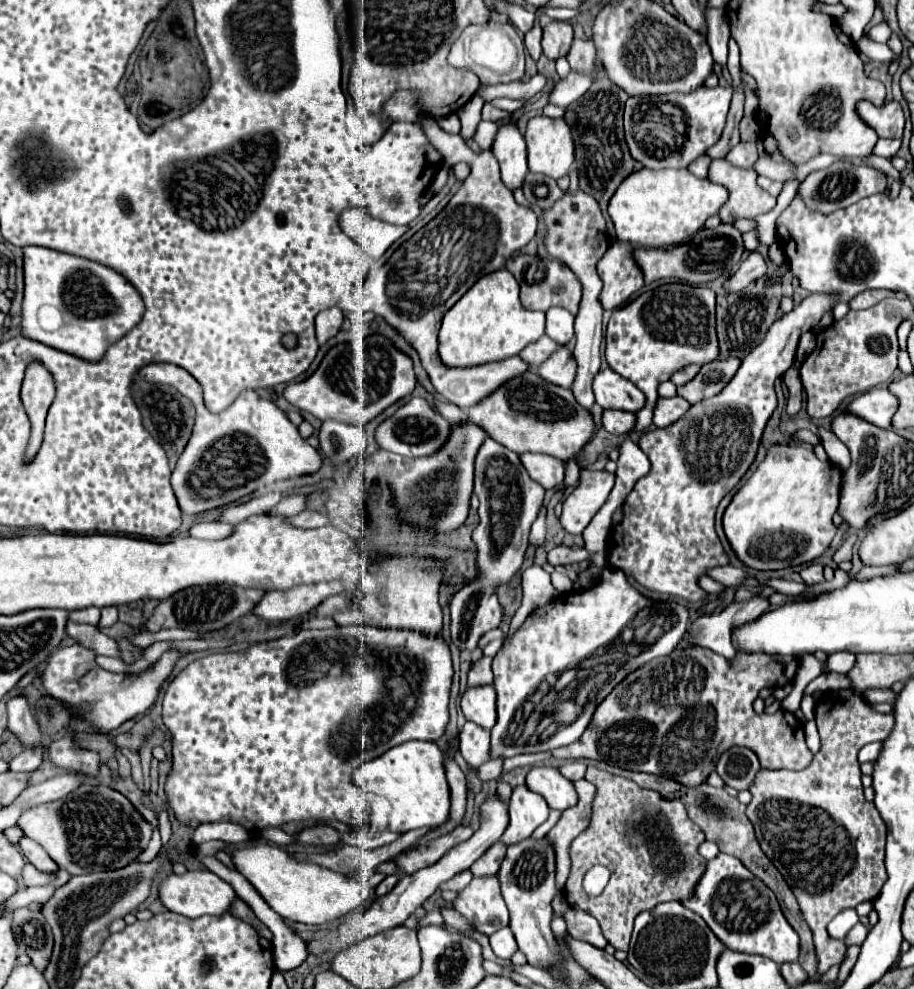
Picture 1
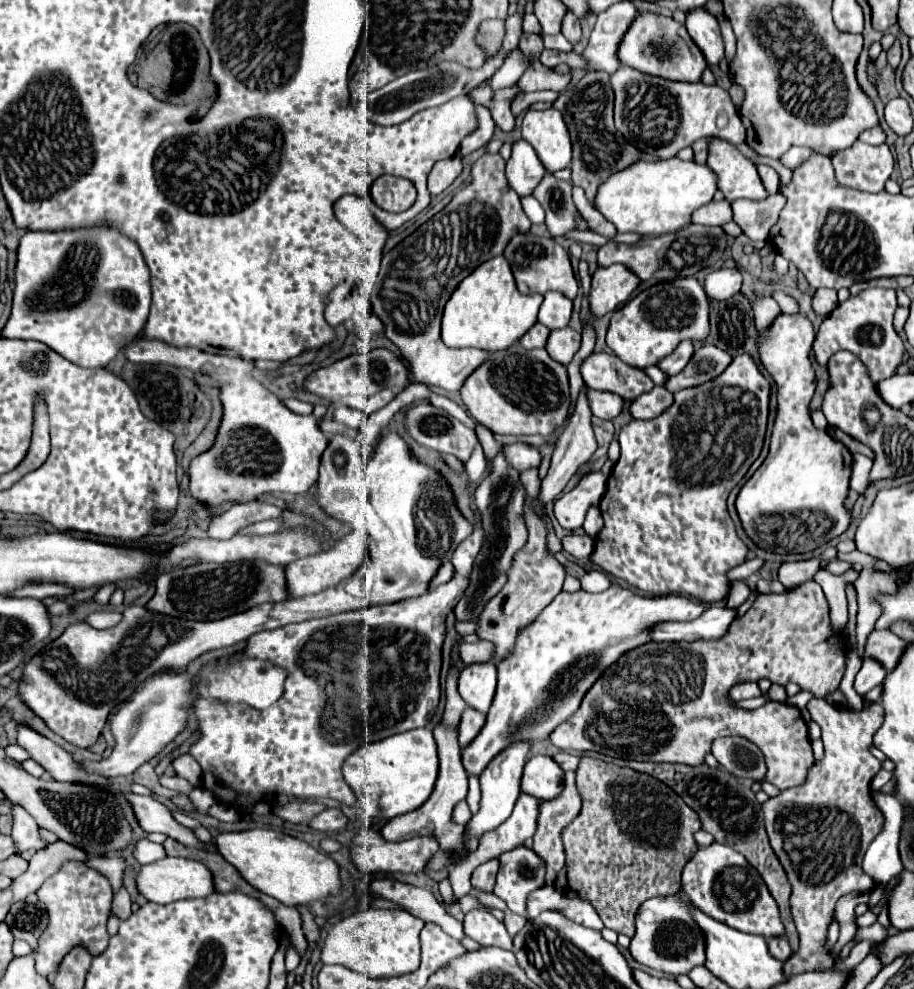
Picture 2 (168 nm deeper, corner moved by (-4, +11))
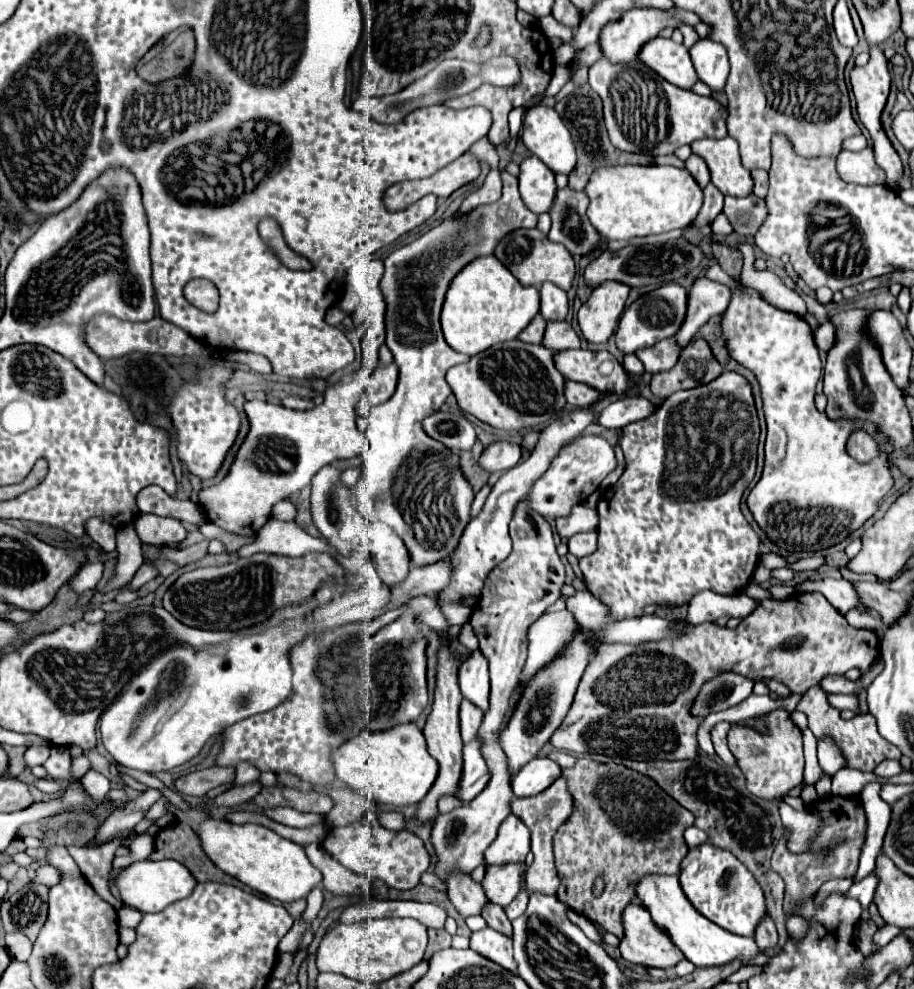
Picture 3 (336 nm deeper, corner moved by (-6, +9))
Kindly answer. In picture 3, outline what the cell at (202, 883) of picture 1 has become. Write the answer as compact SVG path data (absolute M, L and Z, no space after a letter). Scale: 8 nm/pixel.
M142 860L142 862L134 862L128 868L124 868L114 878L114 886L118 888L124 906L130 906L130 908L140 910L142 914L148 914L148 912L160 912L172 902L190 896L196 886L196 880L176 860L162 860L162 862Z

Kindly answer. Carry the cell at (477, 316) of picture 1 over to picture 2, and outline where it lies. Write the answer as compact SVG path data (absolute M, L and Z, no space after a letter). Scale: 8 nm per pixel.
M498 256L482 264L482 268L476 268L474 276L466 276L466 280L462 280L446 302L442 318L442 342L452 348L470 346L488 352L506 350L536 324L540 304L540 294L524 296L518 292L508 260Z

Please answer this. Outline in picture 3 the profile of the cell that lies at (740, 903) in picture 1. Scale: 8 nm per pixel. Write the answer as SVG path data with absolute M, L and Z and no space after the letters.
M704 842L696 848L690 848L686 858L680 864L680 886L690 900L690 904L708 920L718 924L720 928L738 934L752 936L760 918L766 914L764 894L754 880L754 876L746 870L746 866L728 850L716 848L710 842Z

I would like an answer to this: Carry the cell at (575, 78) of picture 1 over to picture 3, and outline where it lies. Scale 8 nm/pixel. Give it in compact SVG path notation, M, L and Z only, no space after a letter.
M674 6L670 10L630 10L628 14L624 14L624 18L620 22L610 22L610 26L604 26L604 30L600 32L600 46L602 46L604 56L610 62L630 62L630 60L636 60L642 46L646 42L650 42L652 38L656 38L662 30L666 30L666 28L674 30L674 28L680 28L682 24L696 26L700 22L697 14L682 10L678 6Z

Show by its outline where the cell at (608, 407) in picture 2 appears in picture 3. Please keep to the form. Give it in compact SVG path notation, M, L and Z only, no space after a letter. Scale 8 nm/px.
M566 380L566 382L564 382L564 396L566 396L566 402L568 402L570 406L584 408L584 406L594 404L600 394L598 394L598 390L592 388L592 386L586 386L586 384L574 382L574 380Z

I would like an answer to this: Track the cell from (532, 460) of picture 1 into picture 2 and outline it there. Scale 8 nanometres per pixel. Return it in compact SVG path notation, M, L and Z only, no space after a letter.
M514 442L504 446L506 456L510 456L510 464L518 470L528 470L528 468L540 468L542 464L542 452L536 446L530 446L526 442Z

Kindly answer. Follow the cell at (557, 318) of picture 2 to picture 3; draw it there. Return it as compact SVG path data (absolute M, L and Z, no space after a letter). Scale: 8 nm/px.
M544 282L540 288L540 312L546 320L564 320L568 314L568 296L552 282Z

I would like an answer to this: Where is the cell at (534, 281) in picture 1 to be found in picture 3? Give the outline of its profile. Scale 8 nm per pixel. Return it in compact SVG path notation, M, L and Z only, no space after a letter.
M538 228L526 230L514 230L510 234L506 234L496 250L494 256L524 284L524 286L536 286L540 288L542 282L552 282L556 286L560 286L562 290L570 290L572 280L574 280L574 260L572 254L562 246L562 244L554 244L548 240L546 234L542 234Z

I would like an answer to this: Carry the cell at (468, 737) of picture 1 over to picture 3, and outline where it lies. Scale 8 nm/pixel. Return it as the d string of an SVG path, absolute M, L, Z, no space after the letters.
M462 700L462 704L460 704L460 730L462 730L464 742L470 742L476 738L482 716L484 716L484 712L478 706L474 706L468 700Z

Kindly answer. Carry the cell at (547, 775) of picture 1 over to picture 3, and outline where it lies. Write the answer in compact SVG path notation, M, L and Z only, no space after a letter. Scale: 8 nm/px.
M534 758L526 766L522 766L516 774L512 774L512 790L514 796L524 798L538 794L548 788L560 776L560 766L548 758Z

